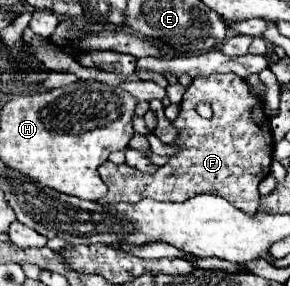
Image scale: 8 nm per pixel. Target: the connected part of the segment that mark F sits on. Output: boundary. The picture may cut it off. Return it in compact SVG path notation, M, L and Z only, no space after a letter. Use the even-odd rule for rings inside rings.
M232 72L194 78L180 102L180 114L172 126L178 130L178 138L170 146L178 146L178 154L168 156L168 162L158 170L140 172L128 164L116 166L112 162L104 162L98 168L102 182L108 186L108 194L100 202L136 204L142 198L184 202L198 194L216 194L242 212L256 214L260 206L258 184L270 174L274 138L268 116L264 114L264 102L250 84ZM200 102L212 106L214 114L210 120L196 114Z

